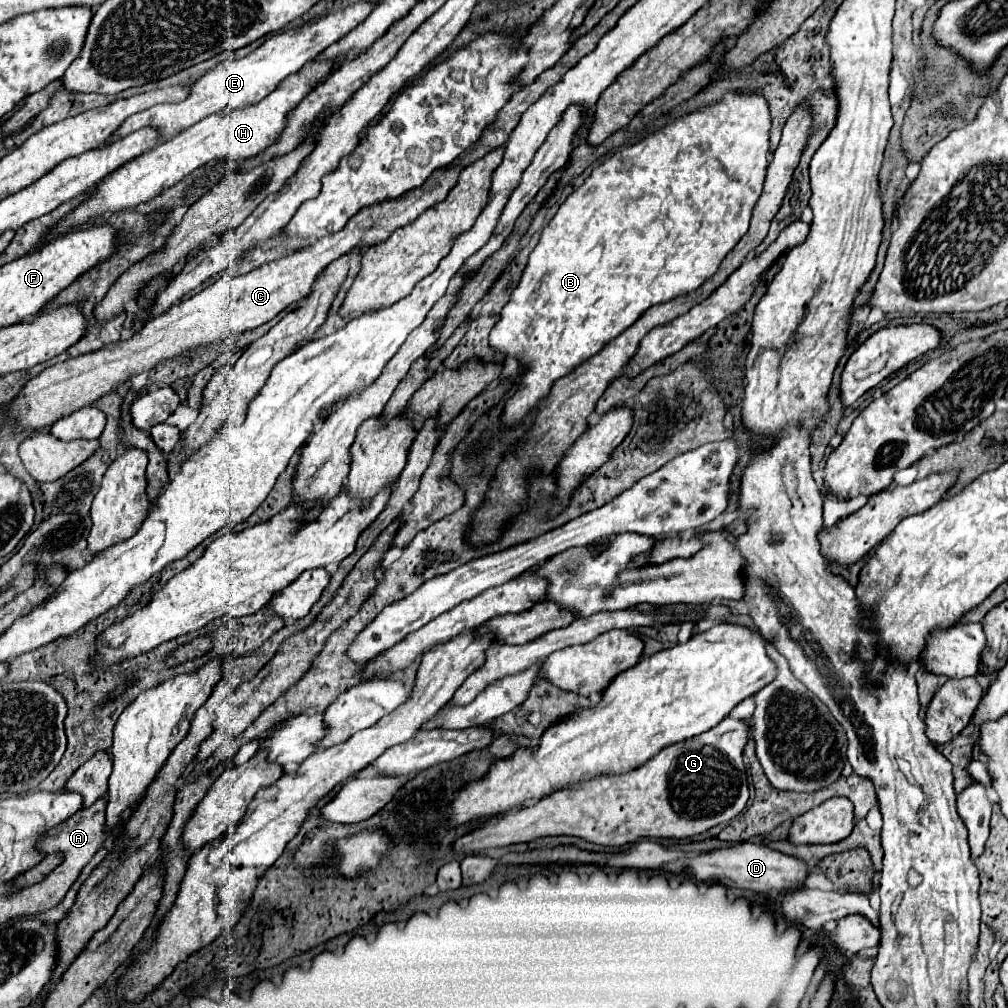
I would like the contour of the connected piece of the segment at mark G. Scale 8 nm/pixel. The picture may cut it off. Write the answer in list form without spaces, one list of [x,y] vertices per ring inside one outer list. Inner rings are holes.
[[[725,718],[711,730],[693,736],[689,740],[671,744],[663,748],[657,756],[653,756],[643,766],[621,774],[621,776],[599,776],[599,780],[589,780],[583,784],[583,788],[575,788],[575,792],[553,792],[551,796],[527,806],[517,808],[515,812],[505,814],[499,818],[499,822],[491,822],[485,826],[475,828],[473,832],[461,836],[453,848],[459,854],[473,854],[479,850],[495,848],[495,846],[509,846],[517,842],[531,842],[539,836],[579,836],[583,840],[615,848],[629,842],[635,842],[641,836],[653,836],[653,838],[687,838],[697,836],[721,822],[733,820],[749,800],[749,788],[747,788],[747,776],[745,776],[745,764],[741,760],[743,746],[749,738],[751,730],[745,724],[745,720],[733,720]]]

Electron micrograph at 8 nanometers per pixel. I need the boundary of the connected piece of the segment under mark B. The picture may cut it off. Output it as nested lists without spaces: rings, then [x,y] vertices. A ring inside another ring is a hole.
[[[727,94],[719,104],[707,106],[707,108],[697,110],[697,112],[691,112],[691,114],[683,116],[677,122],[669,122],[665,128],[657,130],[655,134],[647,136],[645,140],[615,152],[609,160],[605,160],[603,164],[593,168],[591,176],[583,182],[583,186],[579,186],[577,190],[573,190],[565,198],[565,202],[559,206],[555,218],[543,228],[541,240],[535,246],[535,250],[531,252],[529,262],[527,262],[527,266],[523,270],[523,276],[521,276],[517,288],[511,292],[509,302],[501,310],[499,322],[493,326],[493,330],[489,334],[491,350],[497,352],[497,354],[515,358],[519,362],[519,366],[521,366],[519,386],[517,386],[515,394],[505,402],[503,414],[499,418],[501,426],[511,428],[511,426],[521,424],[523,418],[541,400],[545,400],[545,396],[549,396],[551,386],[553,386],[555,380],[567,376],[579,364],[583,364],[585,360],[595,356],[607,342],[617,338],[621,332],[625,332],[647,308],[651,308],[655,304],[661,304],[661,302],[669,302],[669,300],[673,300],[677,296],[685,296],[685,294],[697,290],[707,278],[711,278],[717,272],[721,260],[733,250],[733,246],[749,230],[751,210],[753,210],[759,194],[763,192],[765,170],[767,170],[767,164],[769,164],[769,128],[771,128],[771,118],[769,118],[769,108],[767,108],[765,98],[761,98],[761,96],[745,96],[745,94]]]

